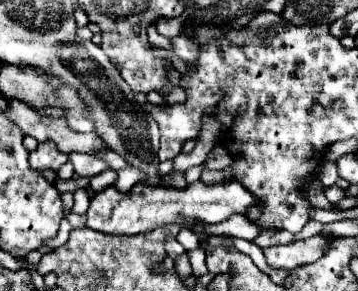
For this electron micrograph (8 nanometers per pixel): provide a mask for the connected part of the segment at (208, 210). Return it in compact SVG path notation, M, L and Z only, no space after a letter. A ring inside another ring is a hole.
M196 181L186 185L184 189L136 183L130 191L120 191L114 185L110 185L104 191L94 193L94 197L90 199L90 209L86 213L86 227L112 235L140 235L156 227L166 225L188 227L190 223L196 221L216 225L230 219L234 213L248 217L250 207L262 209L262 203L252 193L248 193L248 189L244 189L244 185L240 185L238 181L228 183Z

